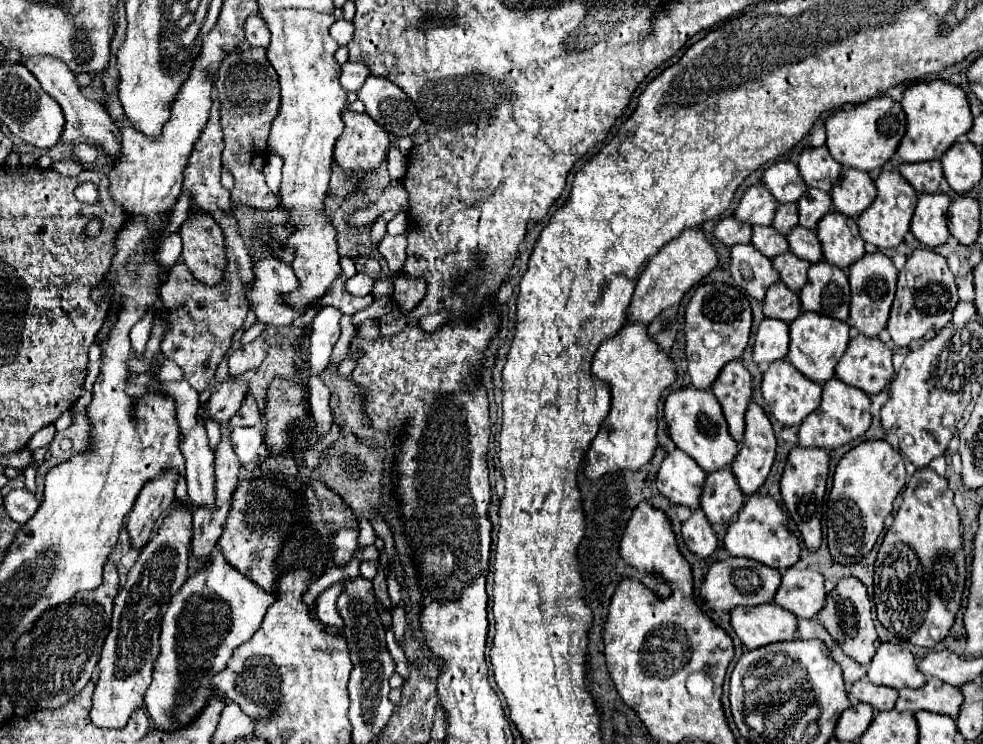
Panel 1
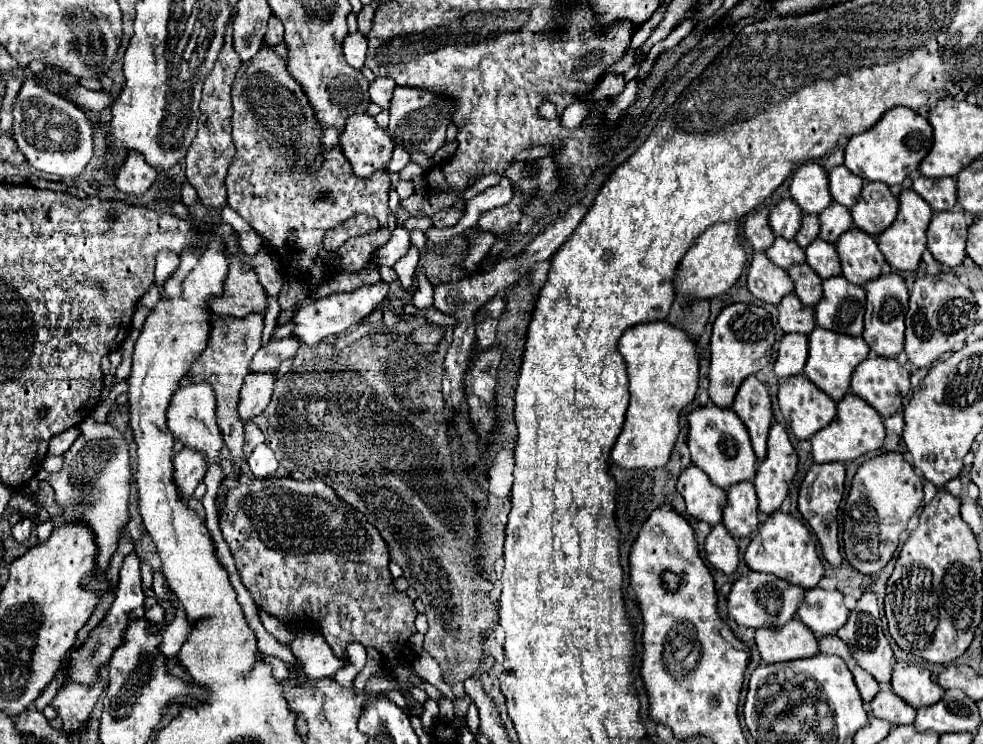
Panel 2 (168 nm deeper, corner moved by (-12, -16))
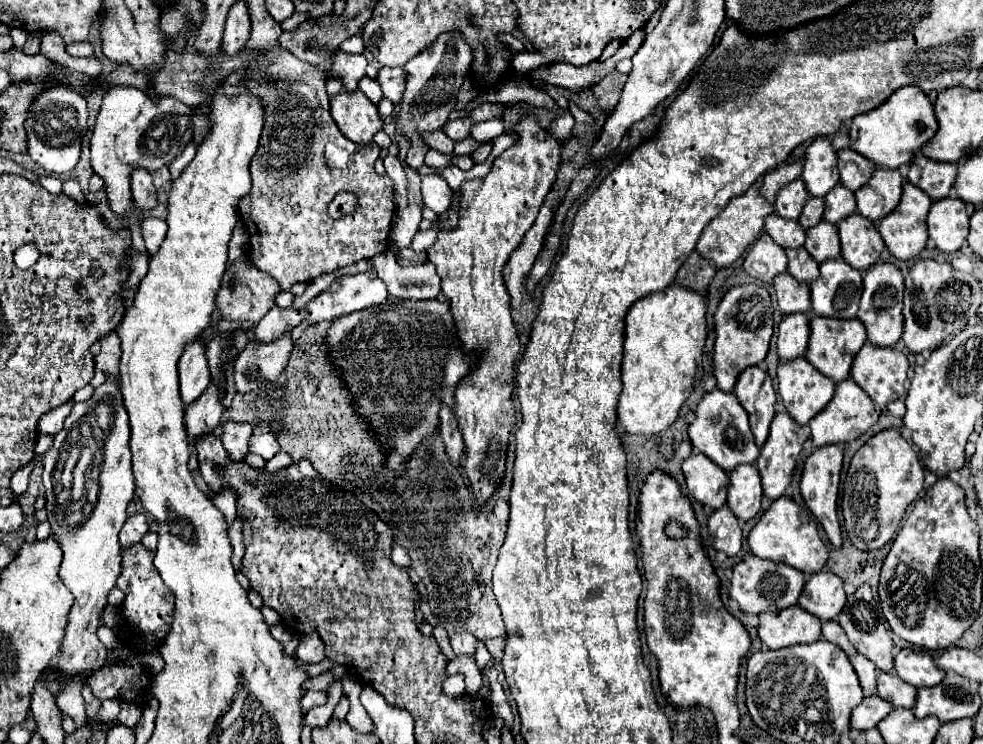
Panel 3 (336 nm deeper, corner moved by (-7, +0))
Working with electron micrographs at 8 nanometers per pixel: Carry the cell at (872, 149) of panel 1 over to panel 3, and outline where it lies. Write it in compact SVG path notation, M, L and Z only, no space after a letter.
M917 86L899 88L885 104L879 108L859 114L851 120L851 148L873 160L879 168L899 168L901 164L909 164L921 146L931 140L937 132L937 118L931 100Z

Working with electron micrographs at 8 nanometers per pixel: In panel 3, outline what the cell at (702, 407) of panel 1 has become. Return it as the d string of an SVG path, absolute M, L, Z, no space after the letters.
M719 388L707 392L695 410L695 420L689 424L689 438L693 446L711 458L717 466L731 472L739 464L753 464L759 456L753 432L749 428L747 412L741 408L733 394L725 394Z

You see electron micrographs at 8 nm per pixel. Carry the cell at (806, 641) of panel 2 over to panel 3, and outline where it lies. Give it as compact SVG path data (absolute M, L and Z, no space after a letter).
M791 606L779 612L759 614L759 638L767 648L785 648L793 644L817 642L821 638L821 620Z

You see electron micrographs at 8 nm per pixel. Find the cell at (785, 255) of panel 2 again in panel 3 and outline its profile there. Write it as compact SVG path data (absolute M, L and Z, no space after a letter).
M777 214L765 218L765 232L783 248L801 248L805 242L805 228L797 220L785 220Z

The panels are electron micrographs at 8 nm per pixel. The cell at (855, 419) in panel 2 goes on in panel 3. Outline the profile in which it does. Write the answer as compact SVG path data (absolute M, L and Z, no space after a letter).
M847 378L847 380L837 384L833 400L809 422L811 438L815 440L817 446L851 442L851 440L859 438L861 434L865 434L865 430L869 430L879 420L879 414L881 412L875 408L873 400L851 378Z

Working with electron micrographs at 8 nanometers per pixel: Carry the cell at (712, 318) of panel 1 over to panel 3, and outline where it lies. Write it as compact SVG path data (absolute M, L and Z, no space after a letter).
M741 284L731 288L717 312L715 312L715 352L713 352L713 374L717 378L717 388L723 392L733 392L737 376L759 362L765 360L769 342L773 336L773 304L771 296L761 284Z

